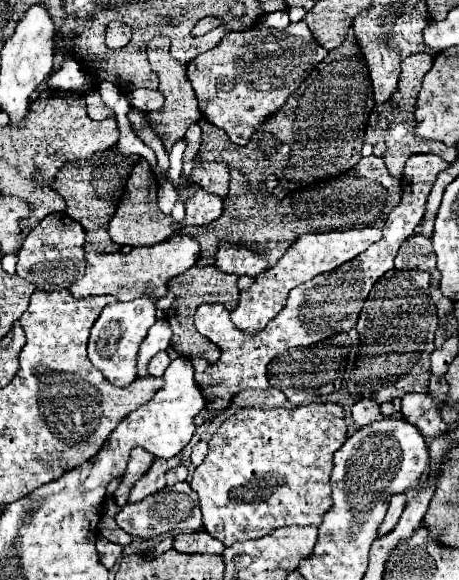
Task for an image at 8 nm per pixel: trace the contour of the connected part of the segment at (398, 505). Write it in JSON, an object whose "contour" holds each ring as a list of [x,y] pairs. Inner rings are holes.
{"contour":[[[392,495],[392,497],[390,497],[386,517],[384,517],[384,521],[382,521],[380,529],[378,529],[378,537],[384,537],[386,533],[390,533],[390,531],[396,527],[398,519],[400,519],[400,515],[402,515],[404,505],[406,505],[406,495]]]}

